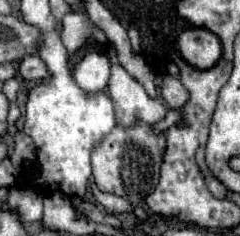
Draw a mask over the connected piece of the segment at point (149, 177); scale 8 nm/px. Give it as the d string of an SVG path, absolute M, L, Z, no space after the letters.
M115 126L113 132L95 146L91 154L93 164L93 178L103 192L111 192L117 196L127 198L131 204L143 204L145 196L155 190L159 182L159 168L165 152L165 140L161 132L151 132L149 126Z

